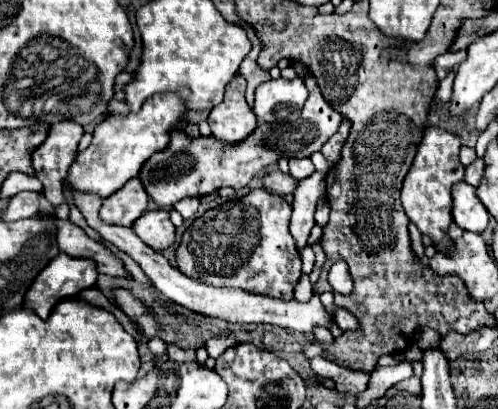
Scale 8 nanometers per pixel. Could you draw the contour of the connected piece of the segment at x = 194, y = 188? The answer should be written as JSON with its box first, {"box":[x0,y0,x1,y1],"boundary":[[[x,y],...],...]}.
{"box":[138,74,342,208],"boundary":[[[306,74],[304,82],[310,90],[310,96],[302,110],[302,122],[300,120],[296,124],[258,122],[256,130],[238,144],[222,142],[214,136],[192,138],[184,130],[174,128],[174,132],[170,134],[170,144],[162,152],[154,152],[154,156],[146,160],[142,172],[138,174],[138,180],[146,188],[146,194],[160,208],[168,208],[186,196],[206,196],[224,186],[242,190],[262,168],[276,164],[280,158],[288,160],[304,158],[320,150],[322,144],[338,130],[342,116],[336,110],[332,110],[330,104],[322,98],[322,92],[312,74]]]}

